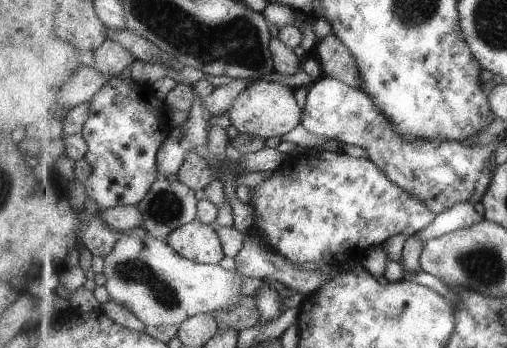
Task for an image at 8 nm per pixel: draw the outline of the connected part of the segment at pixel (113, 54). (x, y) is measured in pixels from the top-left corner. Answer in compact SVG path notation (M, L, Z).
M107 40L101 47L93 51L95 62L92 67L104 74L108 81L129 67L136 59L130 49L123 47L123 44Z

